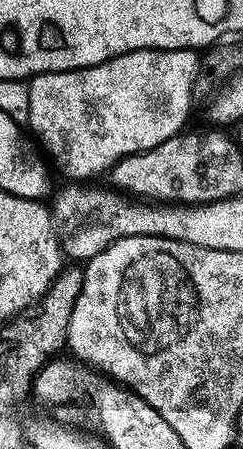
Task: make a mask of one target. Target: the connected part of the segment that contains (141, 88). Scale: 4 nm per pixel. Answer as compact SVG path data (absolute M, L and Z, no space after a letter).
M138 49L93 67L60 73L36 73L27 85L29 119L26 124L46 156L53 165L55 160L56 167L67 179L95 179L91 177L98 173L106 174L121 158L149 151L186 126L183 124L193 107L191 92L199 58L200 54L194 49Z

